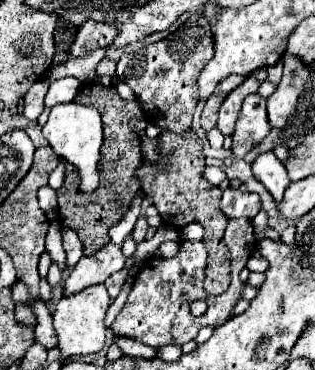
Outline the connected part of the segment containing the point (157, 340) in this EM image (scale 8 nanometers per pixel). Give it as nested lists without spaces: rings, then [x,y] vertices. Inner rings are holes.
[[[229,219],[229,225],[225,229],[223,237],[229,253],[231,253],[231,285],[221,295],[207,295],[203,291],[203,269],[207,251],[201,241],[181,241],[179,251],[171,259],[159,259],[151,257],[143,263],[139,275],[135,277],[133,289],[127,297],[127,303],[123,311],[117,315],[117,319],[111,325],[111,331],[119,337],[129,337],[135,341],[141,341],[149,347],[163,347],[163,345],[181,345],[191,339],[195,339],[197,331],[205,325],[219,327],[223,325],[239,301],[239,293],[243,289],[243,283],[239,281],[239,271],[245,267],[251,253],[257,249],[257,239],[253,233],[253,225],[249,219]],[[203,299],[207,303],[207,311],[201,317],[191,315],[191,303]]]

